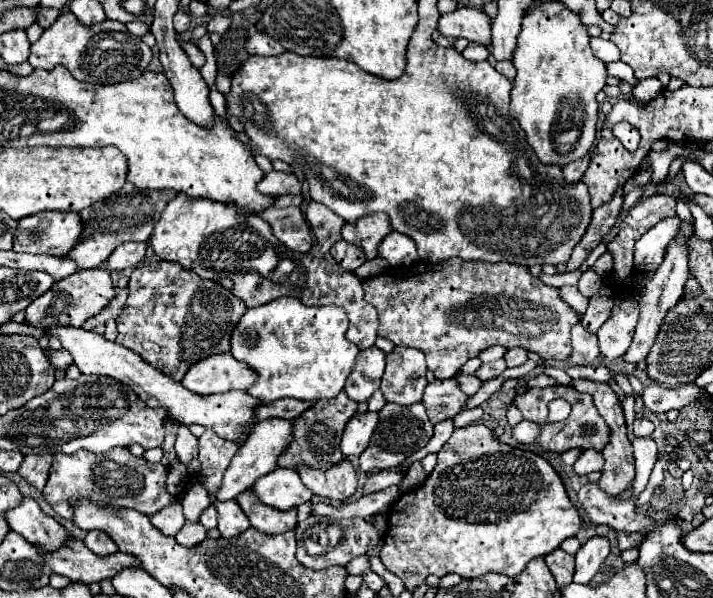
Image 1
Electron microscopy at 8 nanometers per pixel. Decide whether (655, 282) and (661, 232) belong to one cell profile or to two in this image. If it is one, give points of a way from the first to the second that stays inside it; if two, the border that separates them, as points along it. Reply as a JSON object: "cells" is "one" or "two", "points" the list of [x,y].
{"cells":"two","points":[[642,276],[648,274],[649,272],[656,271],[656,269],[664,262],[667,246],[675,238],[678,237],[679,226],[681,222]]}

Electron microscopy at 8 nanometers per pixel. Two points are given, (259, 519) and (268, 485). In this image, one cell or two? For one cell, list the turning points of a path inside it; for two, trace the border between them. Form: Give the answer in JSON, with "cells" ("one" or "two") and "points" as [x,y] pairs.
{"cells":"two","points":[[250,488],[264,505],[269,505],[277,510],[291,510],[293,506],[297,506]]}

